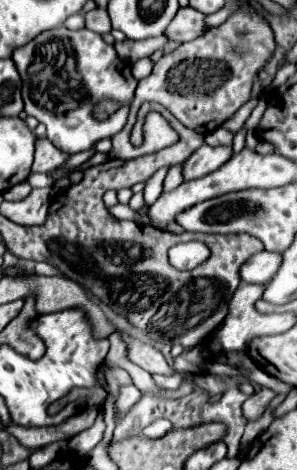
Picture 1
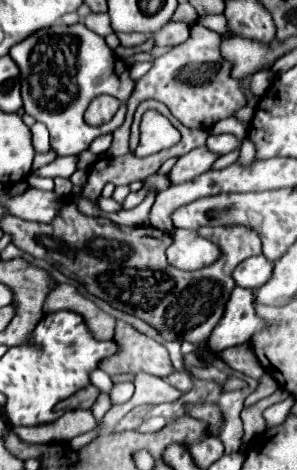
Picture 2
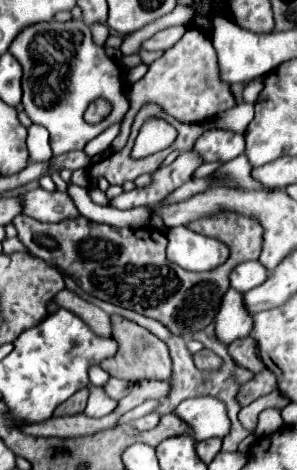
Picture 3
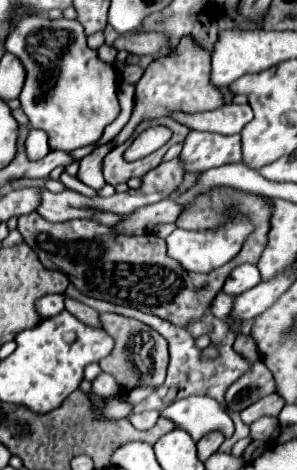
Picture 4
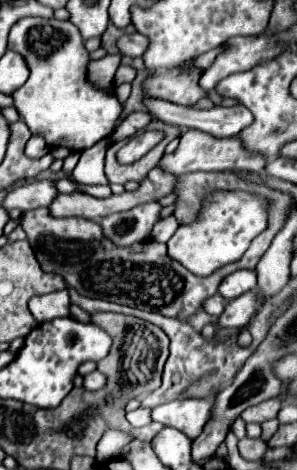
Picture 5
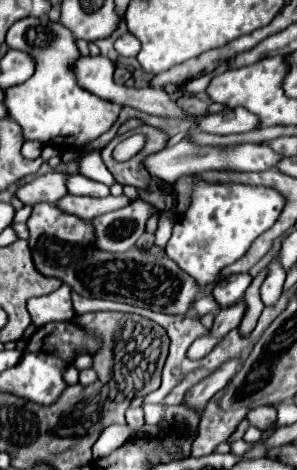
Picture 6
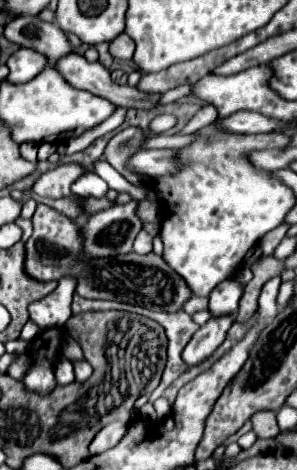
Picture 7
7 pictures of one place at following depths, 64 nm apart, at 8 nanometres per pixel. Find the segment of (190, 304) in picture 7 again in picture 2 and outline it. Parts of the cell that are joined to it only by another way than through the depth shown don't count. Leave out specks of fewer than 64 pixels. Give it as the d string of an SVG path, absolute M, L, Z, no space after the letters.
M246 288L232 290L224 308L224 316L220 318L208 340L212 352L222 352L230 346L244 344L262 328L262 322L254 312L252 292L254 290Z

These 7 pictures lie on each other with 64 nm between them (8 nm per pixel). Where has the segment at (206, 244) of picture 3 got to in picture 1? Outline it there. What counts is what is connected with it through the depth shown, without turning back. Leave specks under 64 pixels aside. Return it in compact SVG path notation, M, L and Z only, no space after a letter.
M180 242L168 250L168 260L178 270L192 270L210 258L210 248L204 242Z

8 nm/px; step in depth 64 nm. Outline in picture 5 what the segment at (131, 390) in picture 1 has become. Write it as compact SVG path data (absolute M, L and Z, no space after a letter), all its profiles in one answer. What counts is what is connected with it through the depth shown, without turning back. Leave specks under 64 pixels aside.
M94 370L94 372L90 372L90 374L84 376L84 388L86 388L86 390L102 388L102 386L104 386L104 380L106 380L106 376L102 376L98 370Z

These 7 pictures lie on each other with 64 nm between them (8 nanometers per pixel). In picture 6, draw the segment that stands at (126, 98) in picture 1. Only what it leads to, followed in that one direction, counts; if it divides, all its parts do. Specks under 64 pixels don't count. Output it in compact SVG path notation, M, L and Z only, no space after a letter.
M22 18L6 32L6 44L18 50L40 50L40 66L24 84L4 90L4 106L8 116L22 128L24 140L38 140L42 144L58 144L62 148L80 148L110 130L120 114L120 106L102 100L80 88L72 76L70 66L80 56L74 36L60 22L46 18Z

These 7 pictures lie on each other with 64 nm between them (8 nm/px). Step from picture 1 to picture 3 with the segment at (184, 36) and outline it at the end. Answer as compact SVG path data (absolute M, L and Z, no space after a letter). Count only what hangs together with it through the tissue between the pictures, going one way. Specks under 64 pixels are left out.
M172 26L172 28L166 28L166 30L160 30L156 32L152 38L144 40L140 50L168 50L172 48L172 44L176 44L176 40L180 40L180 36L186 32L184 26Z

